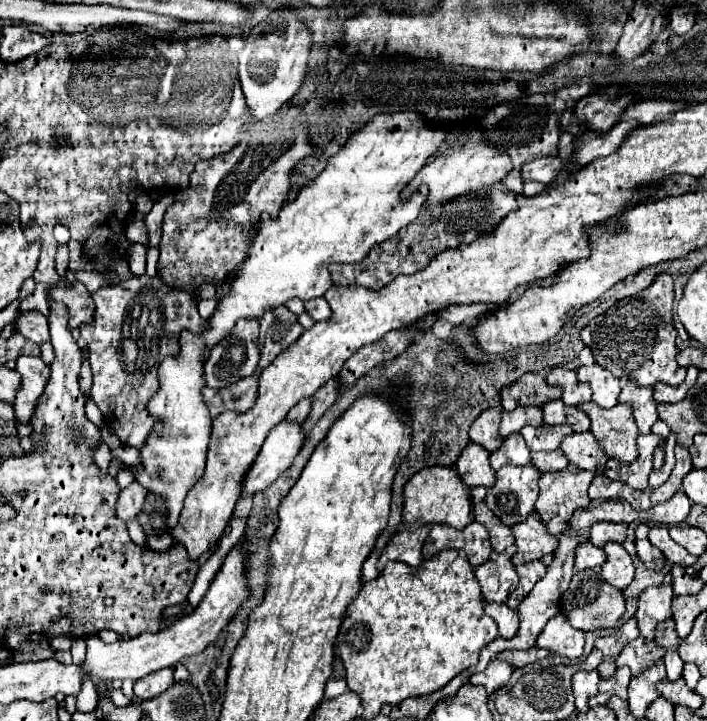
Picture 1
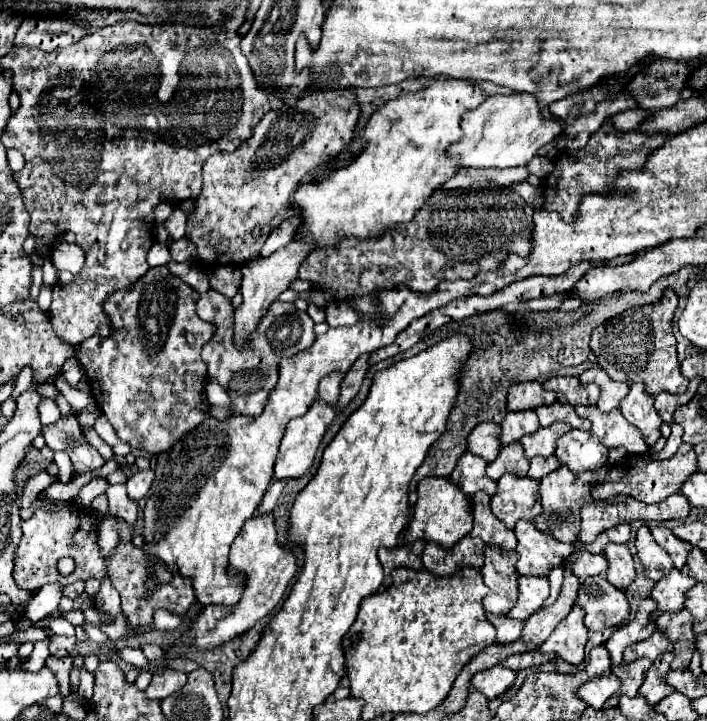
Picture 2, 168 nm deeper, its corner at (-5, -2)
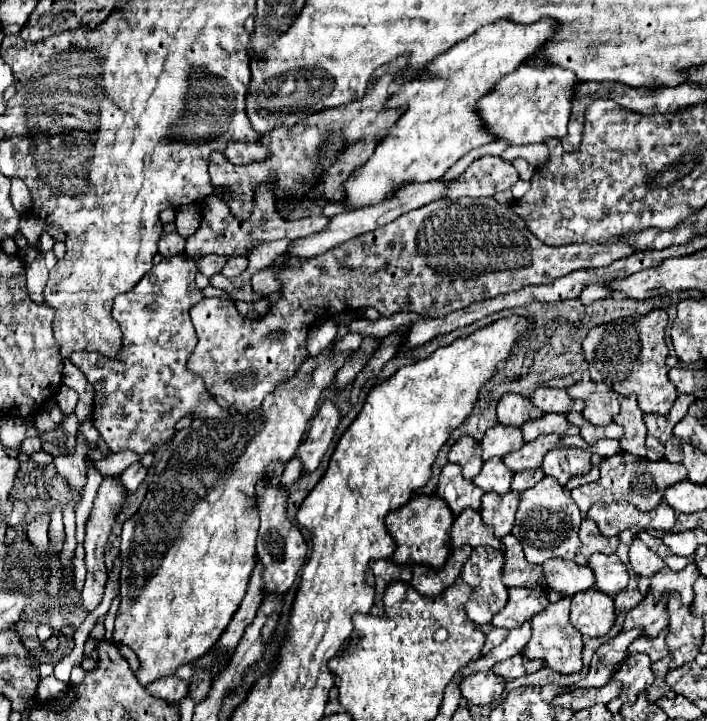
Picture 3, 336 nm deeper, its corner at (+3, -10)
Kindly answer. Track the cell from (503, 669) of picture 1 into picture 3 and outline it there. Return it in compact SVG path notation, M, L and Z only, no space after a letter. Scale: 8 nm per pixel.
M488 671L488 673L476 673L476 675L466 677L460 683L460 691L468 703L488 705L488 703L496 703L500 699L504 685L506 685L504 679L500 679L498 675Z

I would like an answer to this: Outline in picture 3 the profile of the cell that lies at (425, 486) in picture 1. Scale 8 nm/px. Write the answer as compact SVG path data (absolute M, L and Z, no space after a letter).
M418 495L408 505L392 511L386 517L386 527L396 543L396 551L392 555L394 563L408 565L428 565L440 569L450 555L450 527L454 523L454 515L450 507L436 495Z

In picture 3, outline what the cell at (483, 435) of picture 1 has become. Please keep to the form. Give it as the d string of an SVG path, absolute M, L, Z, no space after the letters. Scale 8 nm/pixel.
M462 437L462 439L458 439L456 445L452 445L452 449L448 453L448 461L460 465L462 475L466 479L474 479L474 475L478 475L484 465L480 455L482 455L480 443L472 437Z

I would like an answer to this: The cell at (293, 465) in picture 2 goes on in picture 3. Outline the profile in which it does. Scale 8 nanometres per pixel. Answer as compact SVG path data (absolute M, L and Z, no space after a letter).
M326 399L320 405L318 413L314 415L312 427L310 427L306 439L298 447L298 455L304 463L304 471L314 471L320 465L322 457L326 455L326 451L334 439L340 419L342 419L340 409L330 399Z

